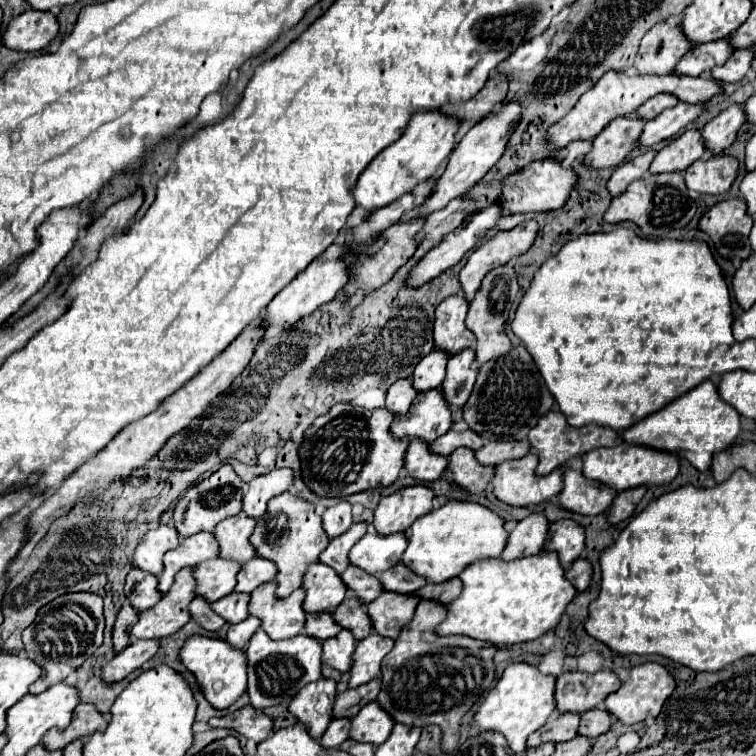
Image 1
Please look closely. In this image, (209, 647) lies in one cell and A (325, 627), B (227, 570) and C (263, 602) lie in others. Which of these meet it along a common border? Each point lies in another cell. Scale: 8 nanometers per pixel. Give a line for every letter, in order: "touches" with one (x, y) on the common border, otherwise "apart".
A: apart
B: apart
C: apart

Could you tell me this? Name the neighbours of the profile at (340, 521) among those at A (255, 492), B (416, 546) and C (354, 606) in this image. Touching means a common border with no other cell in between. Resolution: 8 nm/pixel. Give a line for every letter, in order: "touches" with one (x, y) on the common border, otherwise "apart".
A: apart
B: apart
C: apart

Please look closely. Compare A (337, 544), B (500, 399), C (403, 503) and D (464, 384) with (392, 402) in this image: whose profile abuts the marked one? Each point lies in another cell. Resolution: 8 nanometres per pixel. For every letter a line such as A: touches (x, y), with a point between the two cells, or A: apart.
A: apart
B: apart
C: apart
D: apart

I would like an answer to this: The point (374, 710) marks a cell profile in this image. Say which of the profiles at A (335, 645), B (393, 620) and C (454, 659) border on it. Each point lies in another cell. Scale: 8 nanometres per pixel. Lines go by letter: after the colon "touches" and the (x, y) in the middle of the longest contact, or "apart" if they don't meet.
A: apart
B: apart
C: touches (385, 710)

